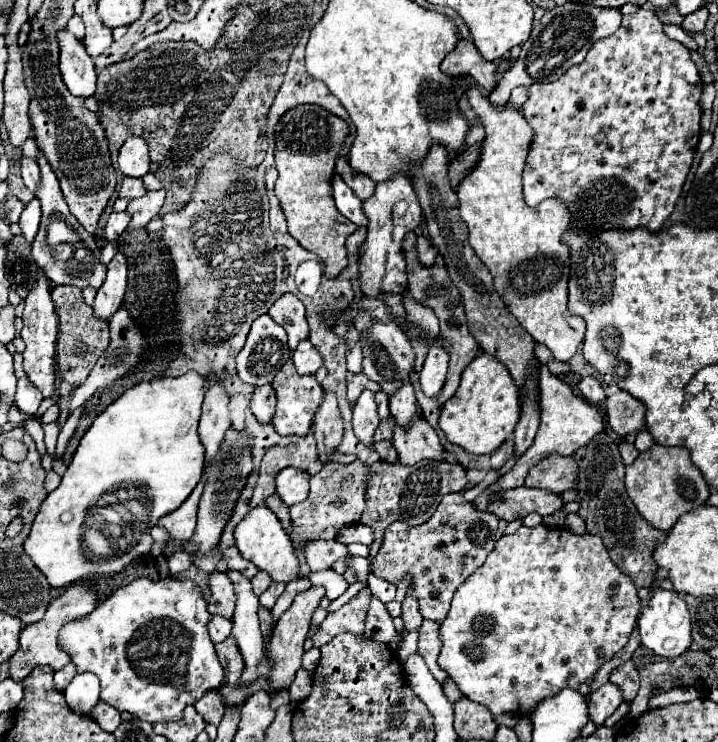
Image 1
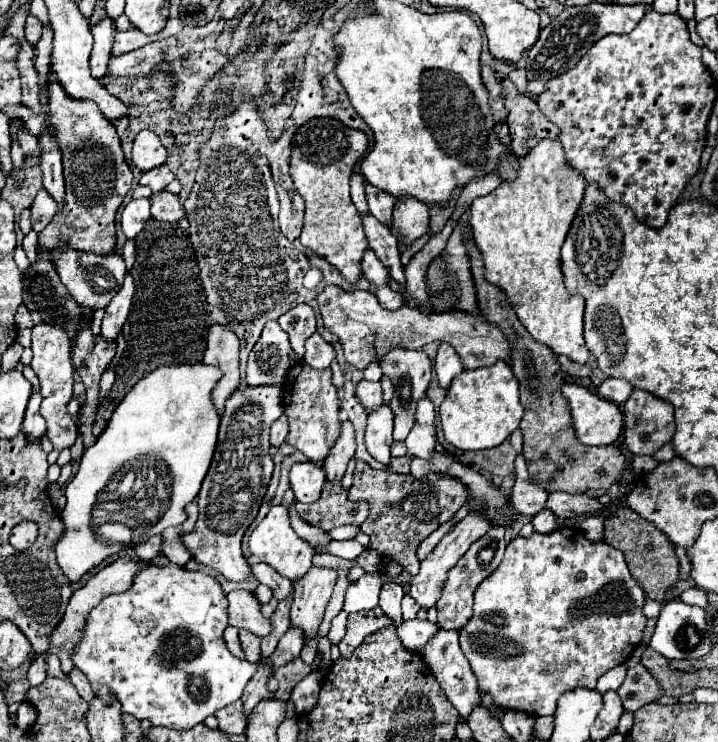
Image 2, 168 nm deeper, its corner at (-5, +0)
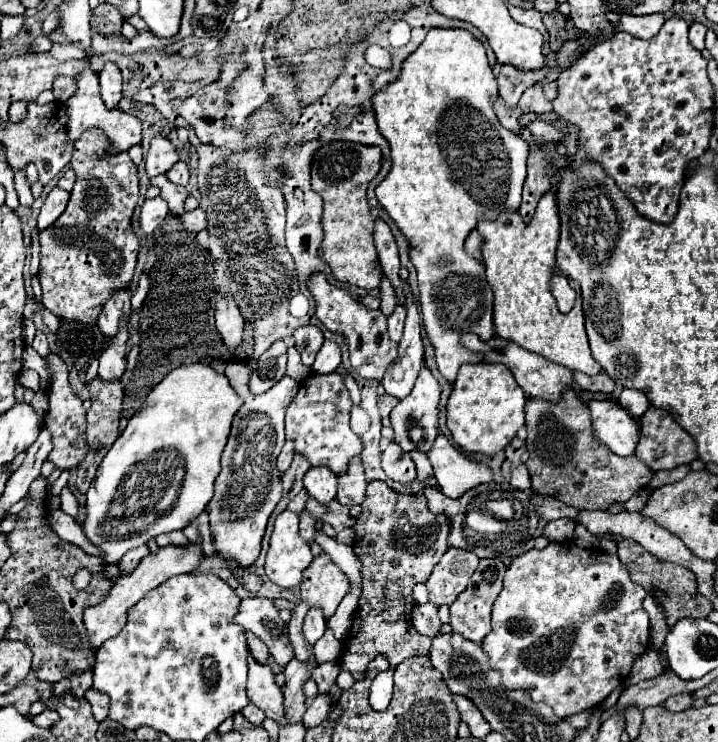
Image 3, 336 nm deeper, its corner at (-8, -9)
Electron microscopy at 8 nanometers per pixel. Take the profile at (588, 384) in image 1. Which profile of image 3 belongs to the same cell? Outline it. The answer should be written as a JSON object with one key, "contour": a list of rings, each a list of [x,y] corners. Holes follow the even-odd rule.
{"contour":[[[623,390],[619,396],[619,404],[635,418],[641,418],[649,410],[649,400],[643,392],[639,390]]]}

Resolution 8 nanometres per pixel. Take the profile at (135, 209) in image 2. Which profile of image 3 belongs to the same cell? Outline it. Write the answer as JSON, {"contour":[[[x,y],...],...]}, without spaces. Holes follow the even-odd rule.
{"contour":[[[161,196],[151,198],[151,200],[145,200],[145,204],[141,208],[141,232],[145,236],[153,234],[153,230],[163,222],[163,218],[167,214],[169,214],[167,202]]]}

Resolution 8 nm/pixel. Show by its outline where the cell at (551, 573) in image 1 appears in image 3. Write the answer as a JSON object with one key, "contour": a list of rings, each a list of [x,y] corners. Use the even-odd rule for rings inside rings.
{"contour":[[[573,542],[549,544],[543,550],[533,548],[527,554],[515,558],[515,562],[511,562],[511,566],[507,568],[503,590],[493,606],[493,620],[491,620],[493,628],[481,644],[483,644],[483,650],[487,650],[487,654],[491,658],[491,666],[495,666],[495,670],[499,670],[503,674],[503,686],[507,686],[511,690],[515,690],[515,688],[527,690],[527,694],[531,694],[533,702],[547,702],[559,718],[565,718],[565,716],[583,712],[583,710],[603,702],[607,698],[607,694],[611,694],[619,684],[623,684],[627,680],[635,658],[639,658],[639,654],[649,650],[649,614],[643,610],[645,596],[647,596],[645,588],[631,580],[627,566],[617,556],[611,556],[601,550],[585,550],[585,548],[575,546]]]}

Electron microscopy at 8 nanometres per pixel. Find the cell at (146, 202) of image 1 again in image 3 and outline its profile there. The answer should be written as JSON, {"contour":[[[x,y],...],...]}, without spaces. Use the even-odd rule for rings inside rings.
{"contour":[[[197,208],[197,210],[191,210],[191,212],[185,212],[181,216],[181,222],[185,226],[185,230],[191,230],[191,232],[201,232],[207,228],[207,214]]]}

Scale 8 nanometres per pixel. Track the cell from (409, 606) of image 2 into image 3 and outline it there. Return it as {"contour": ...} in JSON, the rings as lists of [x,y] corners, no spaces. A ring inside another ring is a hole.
{"contour":[[[433,602],[415,606],[413,614],[411,614],[411,622],[413,626],[419,630],[419,634],[435,638],[435,634],[441,634],[441,620],[439,620],[439,608]]]}

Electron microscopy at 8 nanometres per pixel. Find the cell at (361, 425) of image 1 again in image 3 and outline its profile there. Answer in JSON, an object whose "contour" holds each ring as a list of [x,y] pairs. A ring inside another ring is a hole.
{"contour":[[[391,442],[385,448],[385,452],[381,456],[381,466],[383,466],[383,472],[391,480],[401,482],[401,484],[411,484],[417,478],[411,456],[403,456],[403,450],[399,450],[399,446],[395,442]]]}

